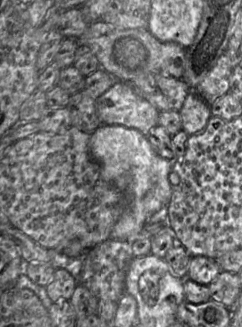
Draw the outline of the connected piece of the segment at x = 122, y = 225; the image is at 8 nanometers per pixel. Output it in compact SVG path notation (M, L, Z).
M100 125L91 132L90 151L99 163L103 179L126 196L126 207L115 223L110 238L134 242L140 237L149 218L171 199L169 175L173 162L159 157L146 135L121 125Z

